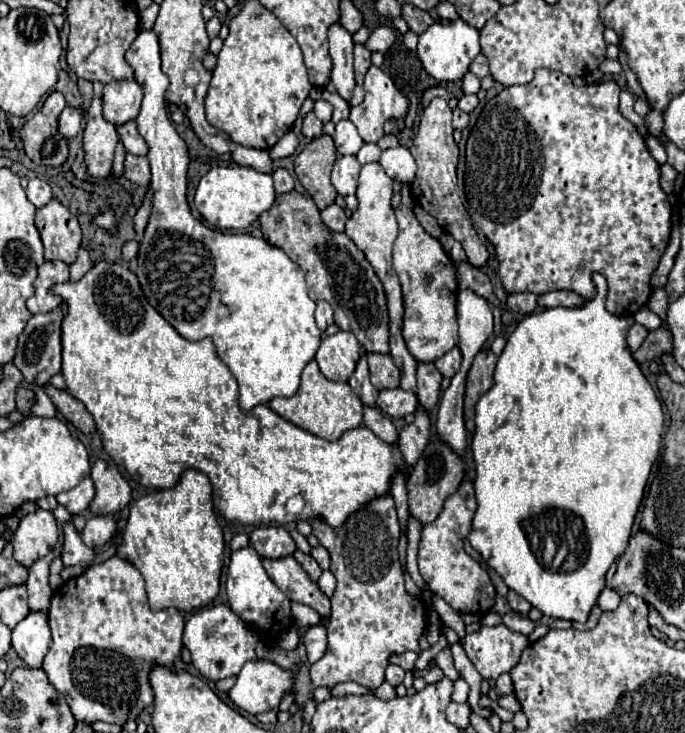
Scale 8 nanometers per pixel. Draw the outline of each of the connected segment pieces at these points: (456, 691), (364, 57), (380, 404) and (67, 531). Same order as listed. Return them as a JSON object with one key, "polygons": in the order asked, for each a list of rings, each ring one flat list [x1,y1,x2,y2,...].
{"polygons":[[[459,678,459,680,455,680,453,682,453,702,467,702,467,694,469,694,469,686,467,686,467,682,463,680,463,678]],[[355,44,355,80,363,86,363,78,371,66,371,50,365,44]],[[393,388,393,390,381,390,377,396,377,408,391,416,391,418,403,418,407,414,415,414,417,410,417,396,411,390]],[[63,522,61,530,65,534,65,544,63,544,63,554,61,554,63,568,75,566,75,564,87,566,95,558,95,552,81,542,81,536,71,522]]]}

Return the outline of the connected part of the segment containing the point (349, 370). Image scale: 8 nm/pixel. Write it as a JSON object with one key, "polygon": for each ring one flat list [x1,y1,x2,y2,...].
{"polygon":[[339,330,333,336,321,340,321,346,315,354,319,370,325,378,333,382,347,382,355,372,357,360,361,356,361,344,351,332]]}

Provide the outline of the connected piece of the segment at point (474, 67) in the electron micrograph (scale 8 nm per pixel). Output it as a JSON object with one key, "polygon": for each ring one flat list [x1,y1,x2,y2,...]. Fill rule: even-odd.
{"polygon":[[481,54,481,56,477,56,477,60,473,60,473,64,471,64,471,68,469,68,477,78,483,78,483,76,487,76,489,74,489,64,487,64,487,60,485,60,485,56]]}

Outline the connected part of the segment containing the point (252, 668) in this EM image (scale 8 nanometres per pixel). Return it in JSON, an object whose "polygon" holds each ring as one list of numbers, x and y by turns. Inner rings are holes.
{"polygon":[[249,662,237,674,235,686,229,690,231,702,249,712,259,714,275,710,281,702,281,696,293,686,293,674,281,670,271,662]]}

